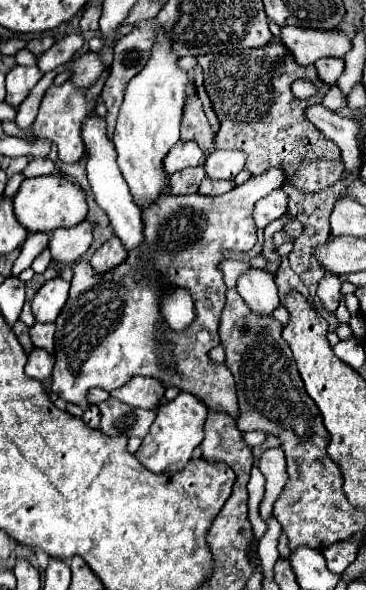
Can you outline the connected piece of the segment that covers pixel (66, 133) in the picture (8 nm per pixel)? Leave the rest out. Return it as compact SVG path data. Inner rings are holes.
M105 72L105 76L103 76L93 88L89 88L89 92L85 92L85 94L79 94L79 92L73 88L73 84L71 84L69 80L67 80L65 84L61 84L61 86L51 86L51 88L45 92L45 96L43 96L43 100L41 100L41 104L39 104L39 114L37 114L37 118L35 118L33 126L31 126L33 136L43 136L43 138L55 142L55 144L59 146L59 160L65 162L65 164L73 164L73 162L77 162L77 160L85 154L85 152L83 152L85 148L83 148L81 138L79 138L81 120L83 120L83 118L87 116L87 112L93 110L93 106L97 104L97 98L99 98L99 92L101 92L101 88L103 88L103 84L105 84L105 78L107 78L107 72Z

